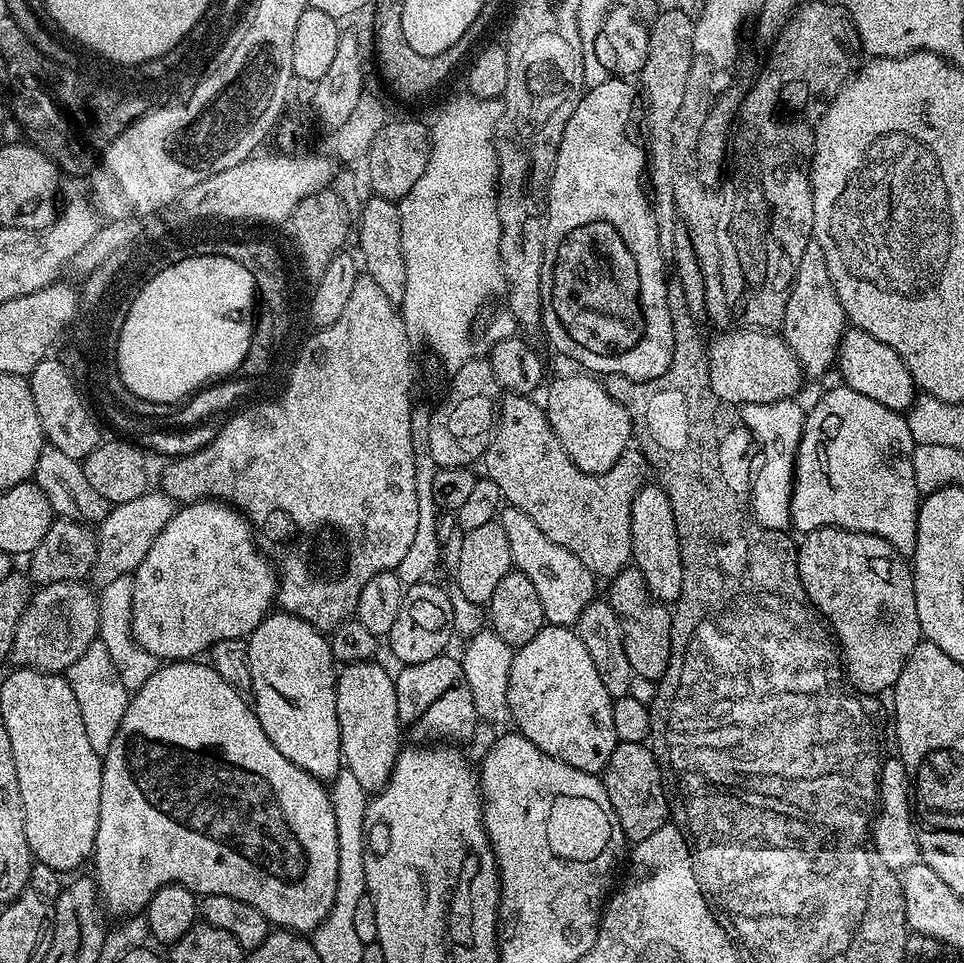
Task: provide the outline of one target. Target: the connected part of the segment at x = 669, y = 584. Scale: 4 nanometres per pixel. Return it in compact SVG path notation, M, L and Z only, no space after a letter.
M645 483L637 492L630 510L630 538L631 563L642 574L642 578L646 578L646 586L652 595L657 600L675 602L684 581L682 554L678 546L678 530L674 526L674 510L670 510L670 498L659 483Z

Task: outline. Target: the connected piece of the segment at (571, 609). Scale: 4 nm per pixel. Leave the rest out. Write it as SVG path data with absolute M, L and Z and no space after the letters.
M511 506L501 507L498 522L502 530L506 530L506 539L510 541L510 554L515 571L526 574L530 582L534 582L534 590L538 590L538 599L542 602L544 619L549 624L572 626L579 621L580 615L597 599L597 577L570 550L558 546L542 530L538 530L538 522L530 518L530 514L522 514L522 510Z

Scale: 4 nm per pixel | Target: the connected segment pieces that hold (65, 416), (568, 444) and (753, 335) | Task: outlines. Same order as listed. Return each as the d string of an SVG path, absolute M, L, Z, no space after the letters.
M45 358L38 362L31 376L27 377L30 394L34 394L34 410L38 410L45 441L51 447L62 450L62 454L70 454L70 458L83 461L102 443L102 428L95 415L84 413L81 409L80 400L76 399L72 389L69 365L52 359Z
M580 375L584 376L560 376L552 385L551 383L547 385L547 388L549 387L548 404L546 403L548 421L554 434L562 442L566 454L574 462L574 466L578 466L578 470L589 472L592 476L601 476L602 473L609 472L616 465L616 459L623 452L629 451L634 440L632 423L627 410L618 402L614 402L610 394L606 394L603 383L595 375Z
M772 330L739 331L724 332L708 344L710 384L714 394L718 394L723 404L733 406L773 404L793 399L806 377L794 350L790 350L783 335Z

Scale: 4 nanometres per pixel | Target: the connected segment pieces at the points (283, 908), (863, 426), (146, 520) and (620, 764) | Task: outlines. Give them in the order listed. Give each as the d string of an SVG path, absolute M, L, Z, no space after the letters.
M196 658L190 660L173 660L161 663L157 667L156 672L150 674L150 678L146 678L144 685L137 692L131 693L128 705L126 706L126 712L122 714L122 722L118 726L118 730L114 734L110 746L102 754L102 794L100 795L100 809L98 810L98 830L96 831L96 841L92 847L90 860L91 863L96 863L94 881L99 899L102 901L106 912L106 907L108 907L109 914L116 916L115 918L125 918L133 914L143 913L148 907L150 898L154 898L154 894L158 890L162 890L162 886L180 884L183 888L188 888L191 892L195 892L197 897L200 898L209 896L210 894L226 894L226 898L238 898L238 902L246 902L246 906L254 906L254 910L261 912L268 920L269 925L275 926L277 929L297 934L311 934L323 922L326 914L330 914L330 910L334 906L334 894L336 893L336 883L338 882L338 826L334 822L334 810L332 809L332 798L329 789L306 770L294 766L294 762L290 762L290 758L282 758L282 754L278 754L278 746L274 746L274 742L270 742L270 738L266 738L266 730L262 730L253 705L245 697L239 696L230 686L230 682L223 680L222 674L218 674L218 670L212 668L211 663L201 662Z
M847 386L839 387L830 389L813 408L809 407L804 417L804 433L800 439L798 454L796 455L796 476L792 480L791 527L793 529L797 528L800 534L807 534L819 528L845 528L851 532L874 534L878 538L890 542L890 546L894 546L894 550L899 552L901 556L911 557L916 550L916 523L920 513L922 495L914 480L913 459L911 457L914 445L910 434L910 426L908 425L908 417L882 406L882 402L874 402L874 398L866 398L866 394L858 394L858 390Z
M149 490L134 498L134 502L109 507L106 518L100 521L94 532L96 561L90 573L91 579L96 579L97 585L102 586L114 582L114 578L129 575L130 570L135 570L142 562L150 546L154 546L154 538L162 534L173 511L174 501L163 490Z
M617 743L610 762L602 773L604 789L622 822L625 841L635 842L650 838L654 830L669 823L668 793L664 790L664 780L660 776L660 763L652 755L651 747L644 744Z

